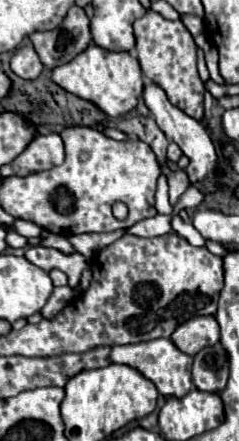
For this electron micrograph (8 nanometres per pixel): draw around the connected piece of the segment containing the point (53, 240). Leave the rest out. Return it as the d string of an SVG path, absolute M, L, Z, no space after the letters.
M51 233L46 238L42 238L40 242L41 246L46 246L48 248L56 248L64 253L75 252L73 246L70 244L66 236Z

